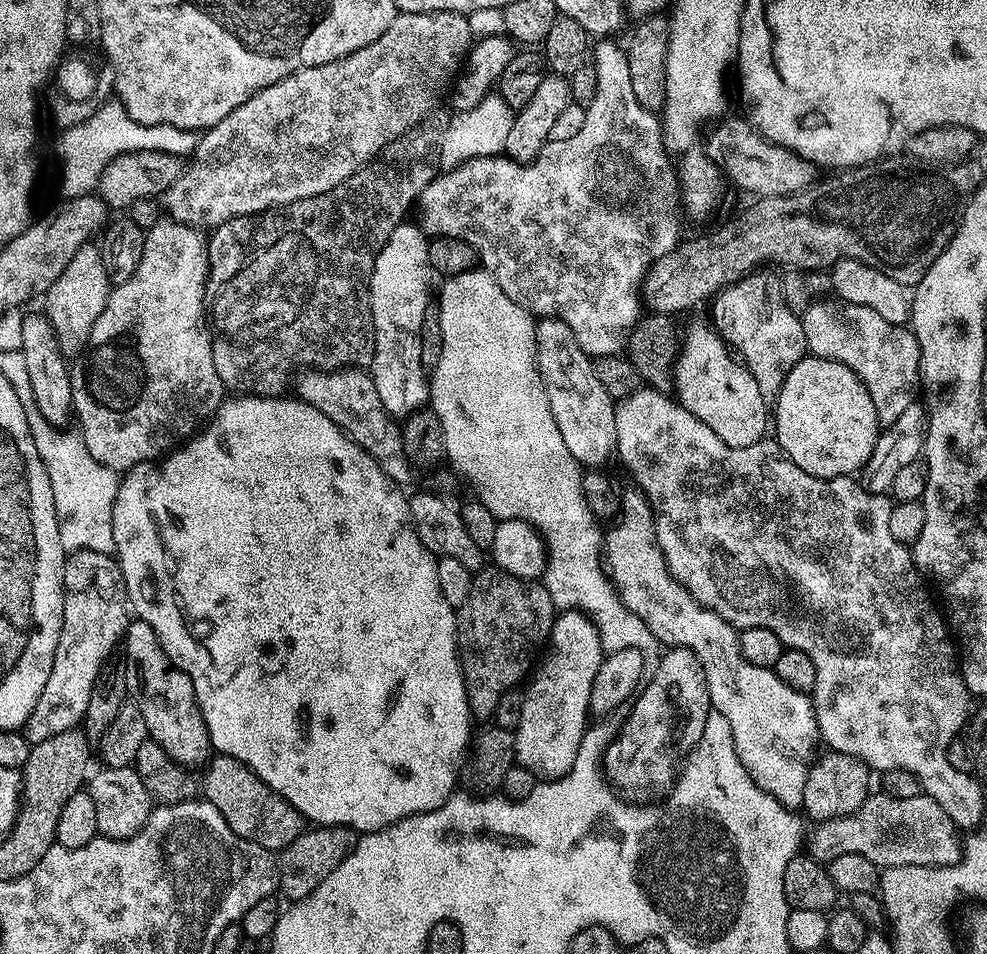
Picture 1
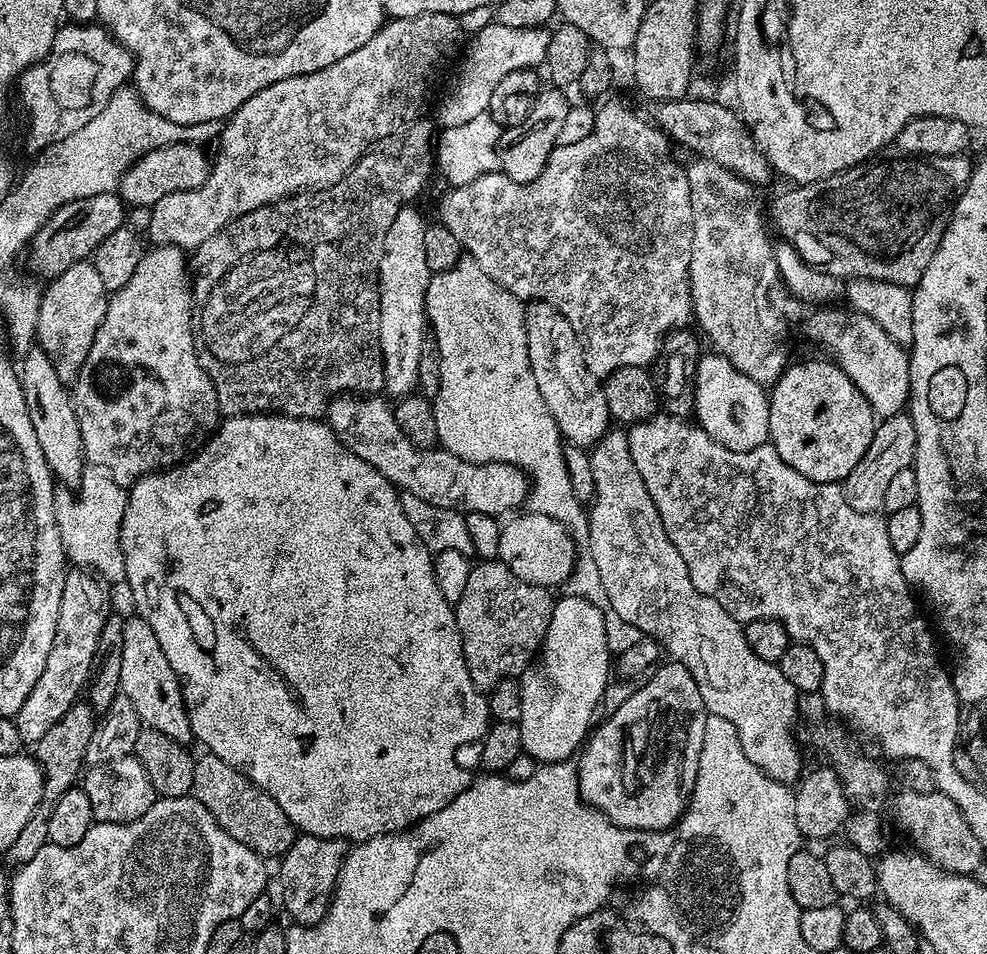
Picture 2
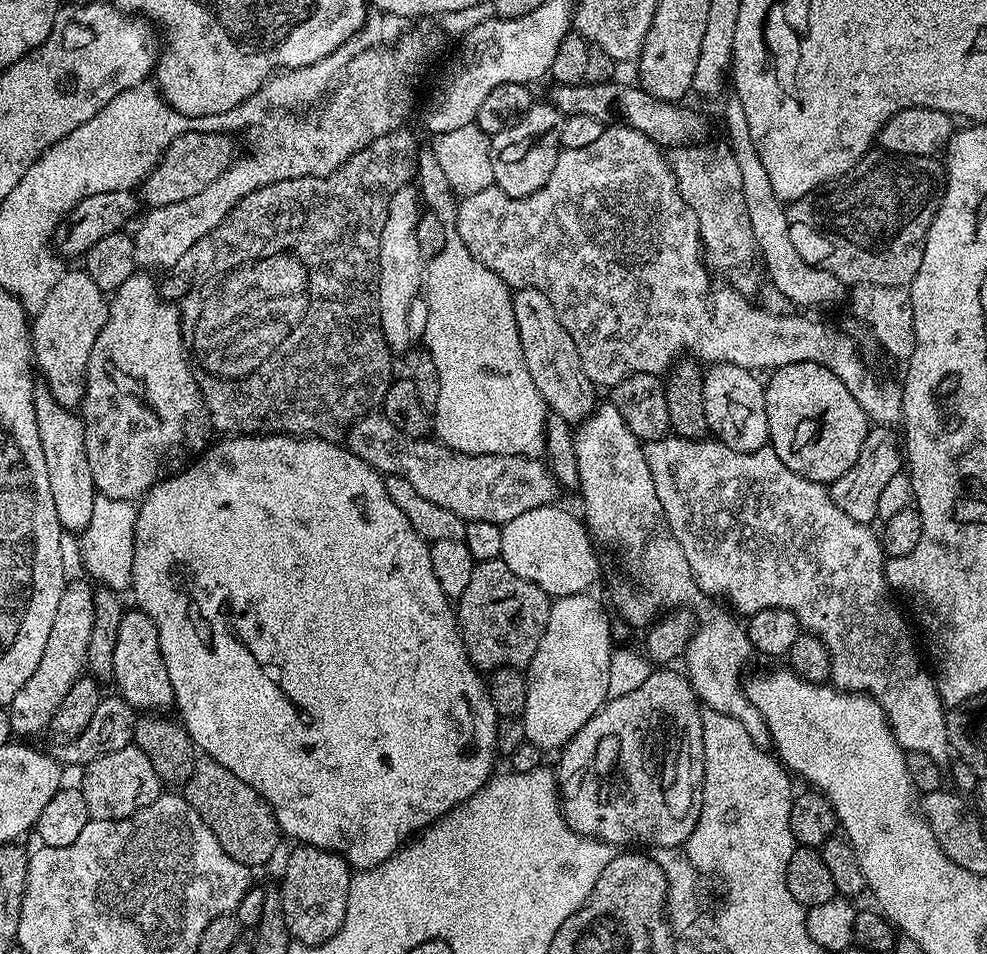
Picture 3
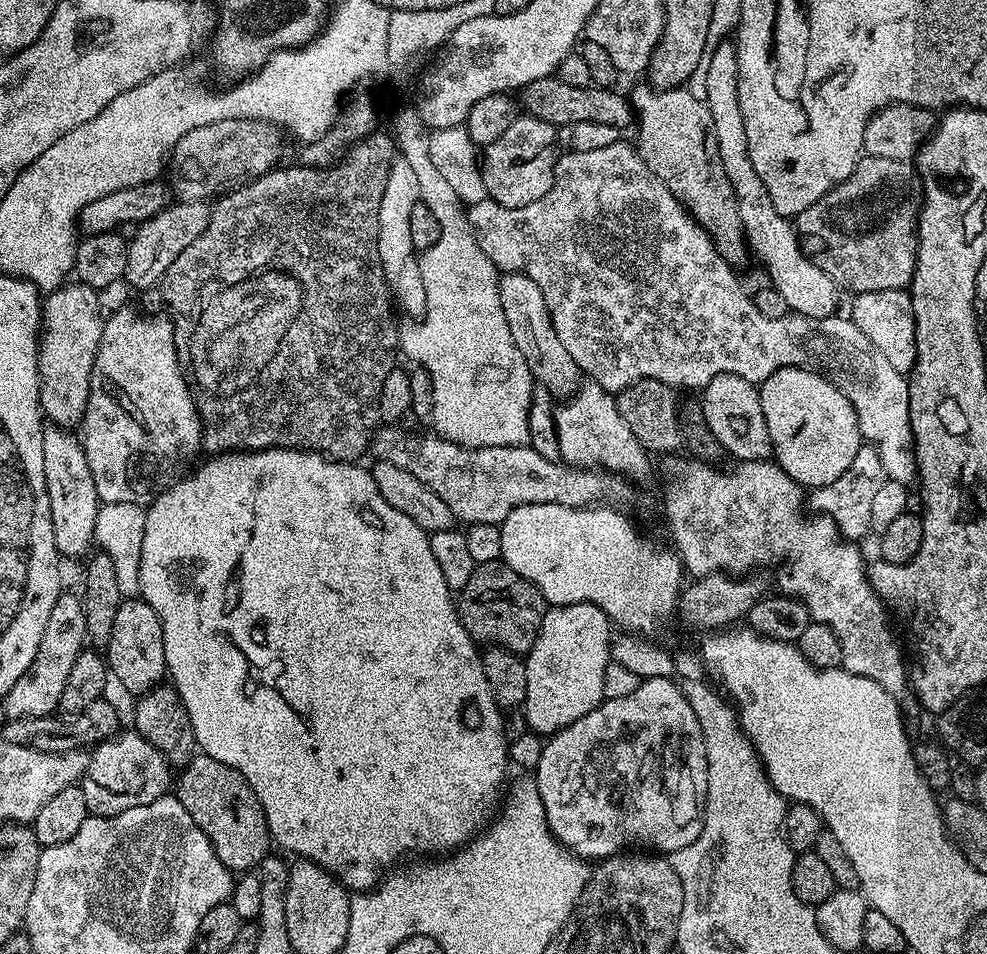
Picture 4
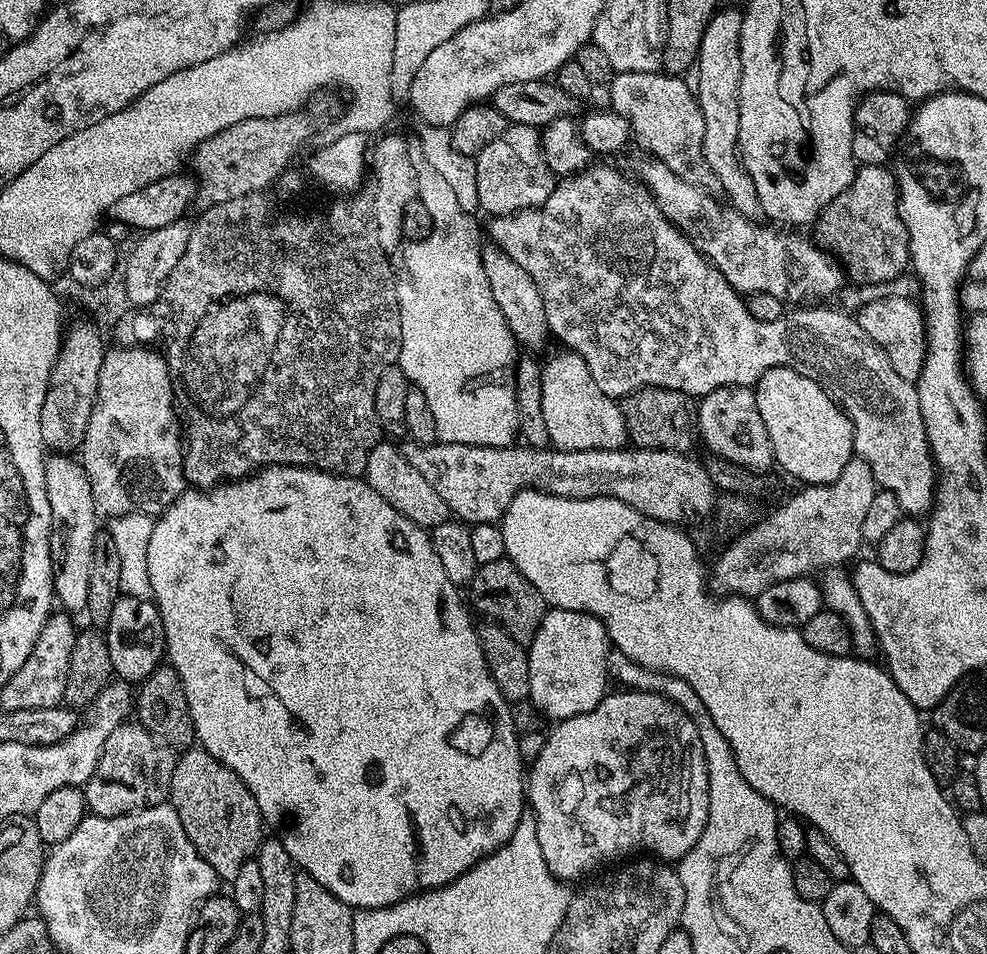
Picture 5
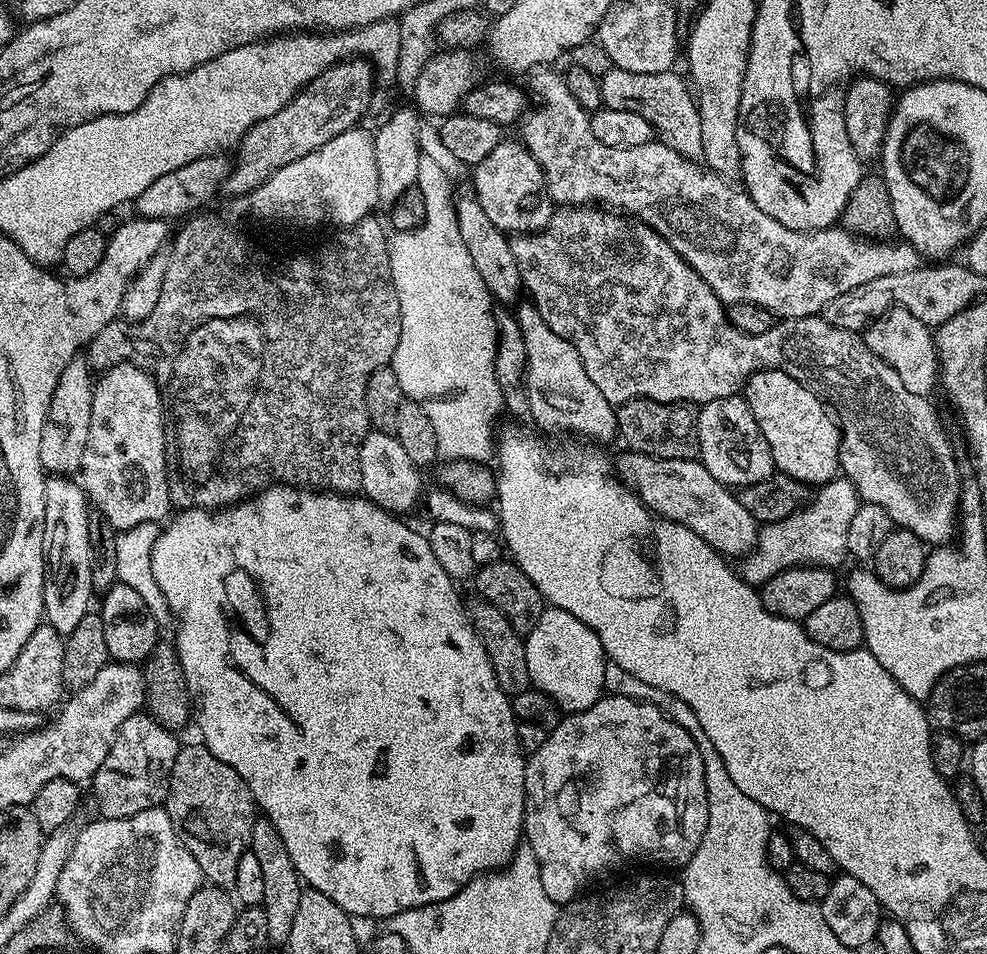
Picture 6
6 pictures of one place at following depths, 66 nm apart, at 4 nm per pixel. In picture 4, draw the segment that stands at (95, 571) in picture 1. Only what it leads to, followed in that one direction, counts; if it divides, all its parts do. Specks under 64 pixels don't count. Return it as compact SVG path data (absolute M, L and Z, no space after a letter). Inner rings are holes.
M65 591L54 602L54 610L50 610L50 622L46 622L46 630L42 630L42 642L38 642L38 654L34 654L34 662L30 662L30 670L10 686L10 690L2 697L2 707L9 720L20 718L38 718L51 716L59 709L62 690L66 690L66 678L70 678L70 669L85 651L86 618L84 607L77 593Z

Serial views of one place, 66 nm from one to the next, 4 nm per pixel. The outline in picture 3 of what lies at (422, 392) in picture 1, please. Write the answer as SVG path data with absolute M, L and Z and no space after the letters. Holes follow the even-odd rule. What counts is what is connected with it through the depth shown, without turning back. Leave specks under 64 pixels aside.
M409 186L398 190L394 198L390 198L390 206L386 214L386 226L382 226L382 238L380 239L380 267L378 269L378 295L380 298L380 325L384 331L384 337L393 353L400 354L412 344L412 299L416 291L421 291L422 277L426 272L426 260L418 250L418 222L422 213L421 195L415 187Z

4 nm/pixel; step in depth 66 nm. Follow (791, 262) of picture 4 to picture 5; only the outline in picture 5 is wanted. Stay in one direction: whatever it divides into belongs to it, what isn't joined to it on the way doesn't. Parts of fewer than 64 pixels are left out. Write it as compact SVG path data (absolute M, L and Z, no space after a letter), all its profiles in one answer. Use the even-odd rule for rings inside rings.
M727 6L721 7L712 16L711 22L706 26L702 34L700 53L696 56L694 74L698 78L698 86L694 89L696 101L700 103L702 120L706 122L706 134L704 135L704 151L702 160L708 163L713 174L720 182L721 188L730 198L732 207L741 212L743 216L756 218L761 215L758 190L754 188L754 178L746 170L743 160L740 158L740 139L738 138L738 106L740 105L740 75L742 74L742 54L740 53L740 39L742 38L742 22L744 12L735 12Z

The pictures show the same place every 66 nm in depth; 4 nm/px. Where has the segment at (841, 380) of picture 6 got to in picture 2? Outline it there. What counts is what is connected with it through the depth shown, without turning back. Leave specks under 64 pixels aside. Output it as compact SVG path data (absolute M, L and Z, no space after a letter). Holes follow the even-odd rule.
M605 99L604 105L596 108L594 130L586 138L574 142L574 146L557 144L550 154L542 174L534 178L529 184L514 182L504 172L499 170L482 174L474 181L465 185L449 187L448 193L440 200L439 223L450 230L458 238L463 251L475 262L494 282L498 282L510 294L514 294L522 302L540 301L548 303L561 312L562 317L570 322L577 335L577 340L584 349L585 364L590 374L603 378L622 366L638 366L639 368L651 365L656 357L661 355L660 339L671 328L680 328L692 315L692 289L688 282L688 267L690 254L694 242L694 214L690 206L690 182L688 173L676 160L672 160L673 149L670 141L651 119L639 116L632 108L619 104L616 100Z

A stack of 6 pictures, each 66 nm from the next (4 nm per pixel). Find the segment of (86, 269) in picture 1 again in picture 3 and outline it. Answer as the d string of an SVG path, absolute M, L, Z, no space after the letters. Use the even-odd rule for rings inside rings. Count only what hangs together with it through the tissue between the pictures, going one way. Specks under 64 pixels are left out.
M83 270L65 271L64 277L50 290L50 298L42 306L42 310L35 313L30 324L30 335L32 338L32 355L35 367L40 368L44 375L43 383L48 392L63 408L76 410L83 405L84 391L86 390L86 366L90 362L90 350L94 350L94 342L98 342L98 334L102 334L102 326L106 326L108 321L109 297L102 290L98 290L98 285L94 283L94 278Z

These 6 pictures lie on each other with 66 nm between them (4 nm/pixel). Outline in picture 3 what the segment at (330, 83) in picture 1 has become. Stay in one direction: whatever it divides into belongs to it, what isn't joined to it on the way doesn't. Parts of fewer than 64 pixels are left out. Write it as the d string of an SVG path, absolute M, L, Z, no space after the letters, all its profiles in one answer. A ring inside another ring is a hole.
M435 26L421 32L409 30L391 46L377 46L359 52L348 61L334 87L327 93L317 128L303 128L300 124L287 124L284 120L268 120L249 134L249 156L233 159L223 174L202 190L202 194L194 194L194 198L186 198L182 202L170 202L161 208L148 208L142 216L142 230L134 237L137 265L144 270L171 270L178 258L182 258L198 238L210 234L242 198L274 182L334 174L334 170L358 154L358 150L370 146L370 142L405 127L404 119L416 104L420 83L431 70L432 63L439 58L444 40L445 33Z

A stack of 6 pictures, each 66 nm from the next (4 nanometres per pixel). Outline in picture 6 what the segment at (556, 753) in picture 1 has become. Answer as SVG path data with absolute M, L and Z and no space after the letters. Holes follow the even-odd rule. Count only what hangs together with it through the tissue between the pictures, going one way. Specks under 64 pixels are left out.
M545 607L534 630L526 634L524 644L531 687L545 692L565 713L586 710L605 695L604 647L598 634L594 634L586 622L574 618L574 614L566 614L561 608Z

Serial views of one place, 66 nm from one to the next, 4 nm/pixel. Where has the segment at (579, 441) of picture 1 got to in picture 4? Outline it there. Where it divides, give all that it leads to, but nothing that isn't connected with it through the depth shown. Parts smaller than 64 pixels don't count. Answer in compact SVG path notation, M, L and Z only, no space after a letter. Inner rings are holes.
M505 273L500 279L499 297L506 315L507 330L513 335L515 346L522 353L525 369L539 385L551 391L553 397L567 398L575 395L582 373L554 330L542 290L526 275Z

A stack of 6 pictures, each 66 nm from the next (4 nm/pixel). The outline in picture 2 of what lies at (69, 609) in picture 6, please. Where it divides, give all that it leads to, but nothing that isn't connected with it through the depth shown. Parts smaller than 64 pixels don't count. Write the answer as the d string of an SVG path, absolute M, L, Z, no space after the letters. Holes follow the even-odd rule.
M33 346L28 355L19 361L18 371L26 398L26 410L30 414L34 434L38 434L38 446L42 446L49 470L61 485L79 485L86 461L73 393L58 378L54 362L50 362L50 358L38 346Z

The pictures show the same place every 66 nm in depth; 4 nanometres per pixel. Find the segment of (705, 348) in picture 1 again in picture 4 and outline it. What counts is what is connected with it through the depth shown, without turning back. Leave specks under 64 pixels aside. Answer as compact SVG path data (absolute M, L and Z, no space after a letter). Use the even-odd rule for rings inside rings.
M722 374L702 389L704 420L710 426L714 438L725 453L737 456L737 461L762 460L772 451L770 434L766 430L766 418L762 414L762 402L757 385L734 374Z

